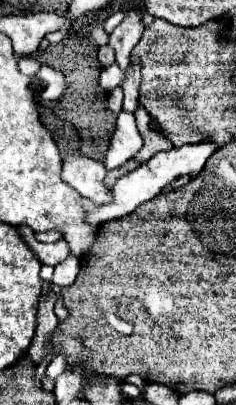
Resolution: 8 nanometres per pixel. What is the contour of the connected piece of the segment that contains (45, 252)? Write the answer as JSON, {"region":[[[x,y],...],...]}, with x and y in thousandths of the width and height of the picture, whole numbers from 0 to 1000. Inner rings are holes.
{"region":[[[76,558],[68,563],[76,578],[93,583],[93,593],[119,602],[119,612],[161,632],[161,642],[178,652],[203,652],[203,657],[237,657],[246,647],[263,647],[271,637],[288,637],[297,617],[288,617],[288,598],[271,593],[246,593],[229,602],[178,602],[144,588],[144,573],[119,568],[119,558]]]}

